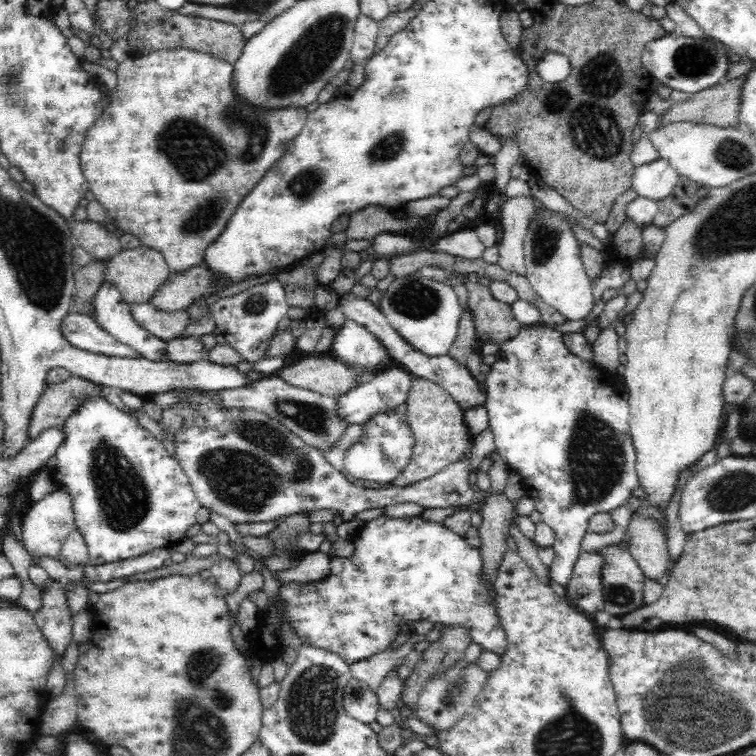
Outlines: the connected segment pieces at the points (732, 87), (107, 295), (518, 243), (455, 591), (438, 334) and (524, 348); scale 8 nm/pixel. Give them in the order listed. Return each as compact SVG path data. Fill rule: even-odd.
M745 76L736 78L736 80L722 79L715 86L702 90L700 93L695 93L688 98L684 103L672 104L666 114L658 116L658 128L668 126L674 123L702 123L710 124L716 127L734 127L738 123L738 115L741 110L741 90L745 82Z
M100 282L94 294L97 323L121 344L140 353L152 362L164 360L168 342L164 342L138 326L132 319L130 304L121 297L117 286L111 282Z
M526 196L510 198L499 210L498 226L502 229L502 240L497 244L497 264L520 276L525 276L527 271L523 242L534 213L533 200Z
M382 515L368 521L368 526L354 538L356 554L352 558L339 558L330 562L330 576L320 582L284 584L280 596L284 600L284 614L288 616L294 632L317 648L338 654L349 665L372 654L384 652L398 638L398 624L410 620L430 620L431 623L457 625L469 630L471 642L478 642L484 651L501 656L506 652L507 640L499 623L493 594L482 583L482 559L478 549L471 547L462 535L456 534L442 523L415 517L392 519Z
M416 272L405 277L396 277L382 293L379 309L413 349L434 357L446 355L456 342L463 315L462 307L450 285L420 277Z
M524 328L520 334L514 334L506 344L500 345L498 360L491 365L491 370L486 374L487 394L485 397L485 408L489 416L489 427L494 435L495 450L507 462L510 471L518 473L524 483L525 496L534 500L536 510L542 515L542 520L546 525L552 527L555 542L553 543L554 561L549 569L549 576L552 580L562 587L566 587L573 574L573 567L581 554L581 543L588 532L587 522L598 513L610 513L618 506L628 502L632 496L632 491L639 487L639 478L635 470L637 454L633 438L631 437L630 405L629 401L622 399L616 387L610 385L608 374L601 368L596 368L596 364L588 364L588 361L581 359L578 355L572 354L562 342L562 336L556 330L550 328Z

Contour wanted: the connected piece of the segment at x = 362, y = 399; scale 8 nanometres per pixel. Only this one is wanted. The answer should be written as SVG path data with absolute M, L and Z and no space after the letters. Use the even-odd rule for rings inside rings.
M400 366L384 369L371 377L369 381L358 383L358 386L348 390L346 394L337 396L337 414L346 426L364 424L364 420L370 420L370 416L376 412L388 412L395 410L407 399L414 376Z

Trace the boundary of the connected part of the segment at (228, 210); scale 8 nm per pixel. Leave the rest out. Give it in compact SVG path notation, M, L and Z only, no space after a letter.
M162 49L152 51L150 54L142 55L142 58L133 58L126 60L125 62L120 63L120 67L117 72L118 78L118 88L116 88L116 92L112 94L112 104L104 110L104 114L98 117L98 120L94 122L94 126L90 127L88 130L88 134L86 134L86 140L83 142L82 150L79 152L79 164L81 164L83 173L85 174L86 180L89 184L89 190L96 195L96 201L106 209L108 214L108 221L116 222L116 226L125 232L126 234L134 234L134 236L138 236L140 242L144 246L148 246L149 248L153 248L154 250L158 250L163 254L163 257L166 259L167 265L169 266L169 270L173 272L184 272L184 270L188 270L190 266L202 264L202 256L204 256L206 251L206 246L210 245L210 242L214 242L216 238L218 238L218 234L221 234L222 230L225 229L226 224L228 224L229 218L234 215L234 212L238 209L238 206L243 202L243 199L246 198L248 194L250 194L251 190L254 186L257 185L257 182L281 159L282 154L285 153L288 144L292 142L302 132L304 126L307 122L307 115L305 108L298 107L286 107L284 110L255 110L255 108L251 108L251 106L247 106L245 102L241 102L235 98L234 87L231 86L231 82L234 81L234 67L233 63L223 62L222 59L214 58L213 55L209 55L208 53L200 53L200 51L195 51L192 49Z

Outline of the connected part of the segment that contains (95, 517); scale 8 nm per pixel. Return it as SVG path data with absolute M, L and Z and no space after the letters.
M99 396L86 398L61 424L64 440L55 455L57 465L54 480L58 487L69 489L73 499L75 528L83 533L89 551L89 563L104 565L137 558L152 550L170 549L184 538L184 533L196 524L201 505L191 488L190 479L160 442L137 418Z

